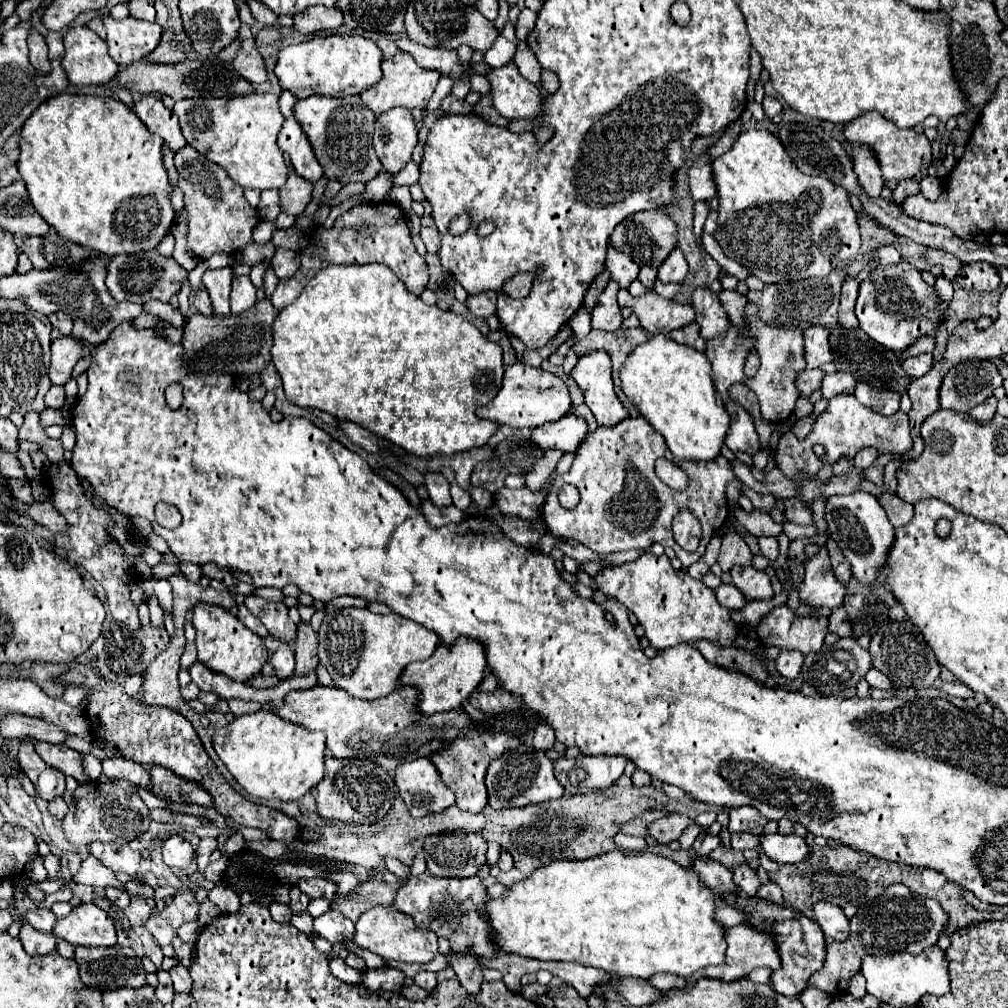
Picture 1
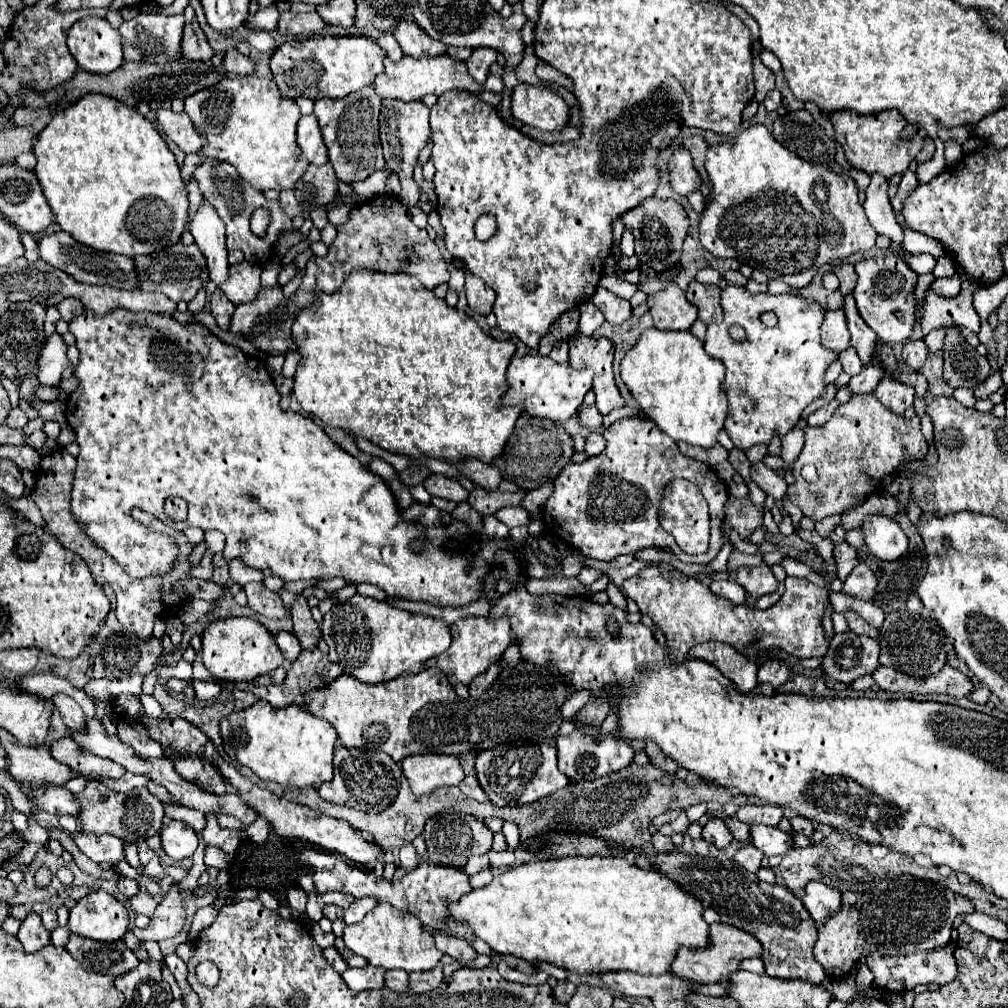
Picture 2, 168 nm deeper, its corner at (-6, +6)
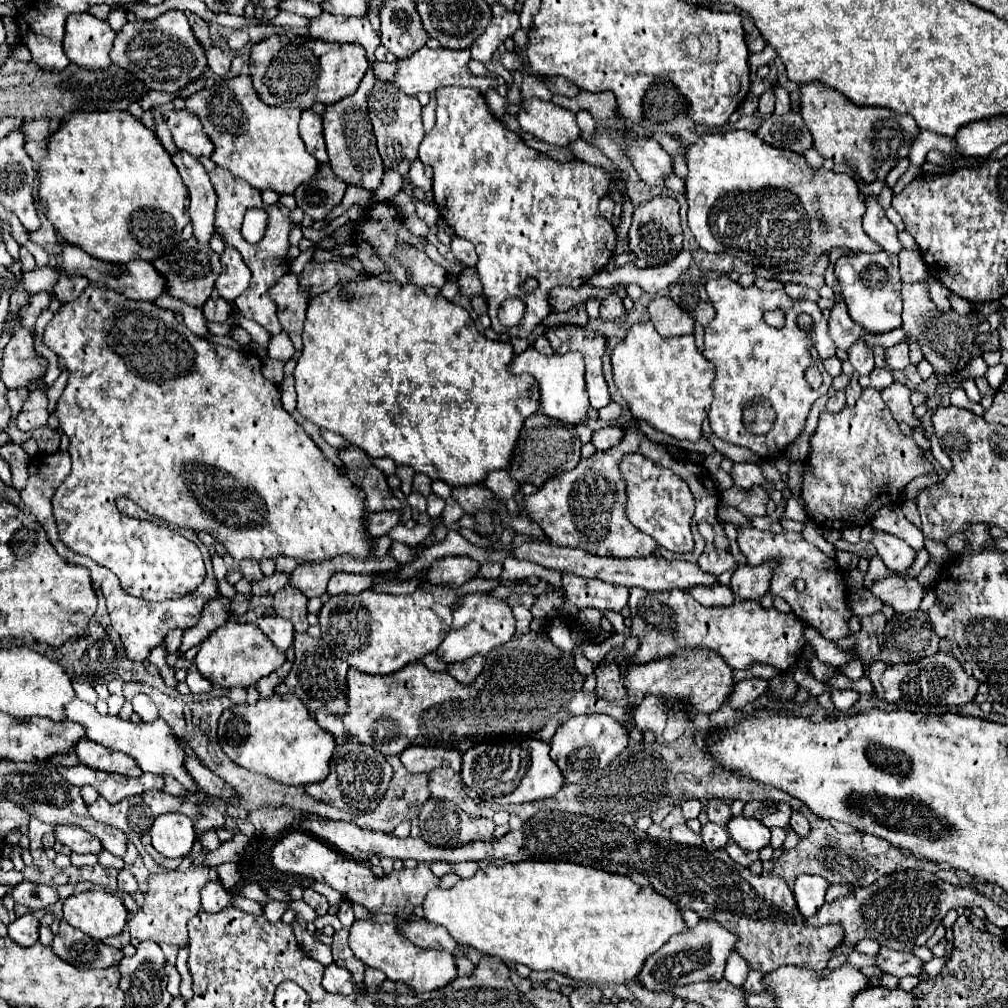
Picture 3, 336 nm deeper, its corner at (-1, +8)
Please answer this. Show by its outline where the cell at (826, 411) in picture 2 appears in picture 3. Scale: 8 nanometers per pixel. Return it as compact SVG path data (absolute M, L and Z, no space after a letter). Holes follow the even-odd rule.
M837 391L831 399L829 399L829 403L827 403L827 411L829 413L837 413L837 411L841 411L845 407L845 391Z

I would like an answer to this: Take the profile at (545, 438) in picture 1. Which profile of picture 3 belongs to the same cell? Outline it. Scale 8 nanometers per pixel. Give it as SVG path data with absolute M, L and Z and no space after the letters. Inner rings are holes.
M611 401L607 407L603 407L603 409L599 411L599 417L601 417L603 421L615 421L621 413L623 413L623 407L621 407L619 403Z

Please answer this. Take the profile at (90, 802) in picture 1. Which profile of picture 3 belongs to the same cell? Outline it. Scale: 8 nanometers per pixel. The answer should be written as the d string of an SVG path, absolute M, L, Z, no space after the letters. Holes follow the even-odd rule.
M139 795L123 799L121 803L115 805L99 797L93 805L89 805L89 813L95 821L117 827L125 835L145 835L149 833L155 821L149 807L143 803Z

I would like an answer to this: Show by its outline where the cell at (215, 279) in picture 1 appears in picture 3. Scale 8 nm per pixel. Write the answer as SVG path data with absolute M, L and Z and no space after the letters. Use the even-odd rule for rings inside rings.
M177 151L173 155L173 163L179 169L183 183L189 189L189 199L191 199L189 215L193 223L193 235L201 243L209 243L215 231L213 223L215 223L215 201L217 201L209 175L205 167L185 151Z

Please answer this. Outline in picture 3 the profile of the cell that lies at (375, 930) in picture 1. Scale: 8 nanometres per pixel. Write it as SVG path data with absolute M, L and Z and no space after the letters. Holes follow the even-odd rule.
M357 919L349 933L349 947L365 963L365 967L379 969L391 981L405 983L413 993L427 993L449 985L457 977L455 957L449 951L439 949L419 949L409 939L401 937L391 923L371 923Z

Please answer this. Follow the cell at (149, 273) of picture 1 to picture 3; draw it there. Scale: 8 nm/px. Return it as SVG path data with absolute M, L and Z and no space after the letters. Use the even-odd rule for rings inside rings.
M191 237L189 241L181 241L169 255L155 259L153 267L167 279L169 295L173 295L193 307L205 305L205 301L211 297L211 291L215 289L215 281L221 273L219 255L209 245L201 245L195 237Z

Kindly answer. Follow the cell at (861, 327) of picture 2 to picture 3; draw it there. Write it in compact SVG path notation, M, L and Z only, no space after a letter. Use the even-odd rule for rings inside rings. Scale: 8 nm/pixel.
M861 339L861 341L857 341L849 351L849 361L851 361L851 365L855 367L855 371L859 373L859 375L869 375L871 371L873 371L873 351L865 345L865 341Z

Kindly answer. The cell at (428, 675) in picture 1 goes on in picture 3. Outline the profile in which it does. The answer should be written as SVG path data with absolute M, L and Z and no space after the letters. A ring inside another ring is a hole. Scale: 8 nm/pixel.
M473 593L465 595L459 601L459 607L453 611L453 625L445 641L437 649L437 657L445 663L465 661L473 655L487 655L493 647L503 645L509 641L515 633L515 617L511 613L511 607L505 601L493 599L489 593Z

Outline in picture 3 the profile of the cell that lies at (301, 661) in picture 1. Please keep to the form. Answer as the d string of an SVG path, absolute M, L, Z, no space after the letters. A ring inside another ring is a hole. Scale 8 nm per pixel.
M285 585L283 589L279 589L275 593L275 601L273 601L273 609L279 617L285 617L293 623L295 631L305 633L309 623L307 623L307 597L295 589L293 585Z

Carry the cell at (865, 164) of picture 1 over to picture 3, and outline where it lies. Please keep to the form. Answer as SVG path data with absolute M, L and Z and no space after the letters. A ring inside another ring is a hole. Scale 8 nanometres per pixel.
M867 197L865 201L867 213L863 217L863 229L865 233L885 251L885 253L899 253L903 247L897 237L895 225L885 217L883 207L877 203L875 197Z

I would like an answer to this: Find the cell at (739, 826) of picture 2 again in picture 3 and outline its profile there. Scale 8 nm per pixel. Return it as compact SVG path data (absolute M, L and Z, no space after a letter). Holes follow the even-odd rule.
M709 799L707 815L709 815L709 821L725 827L727 821L731 819L731 807L727 803L721 803L721 799Z

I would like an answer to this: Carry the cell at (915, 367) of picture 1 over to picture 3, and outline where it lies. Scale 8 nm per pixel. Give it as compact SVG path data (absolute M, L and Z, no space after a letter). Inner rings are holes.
M901 341L901 343L885 349L885 361L887 361L889 369L899 369L899 371L903 371L903 369L909 365L907 341Z

